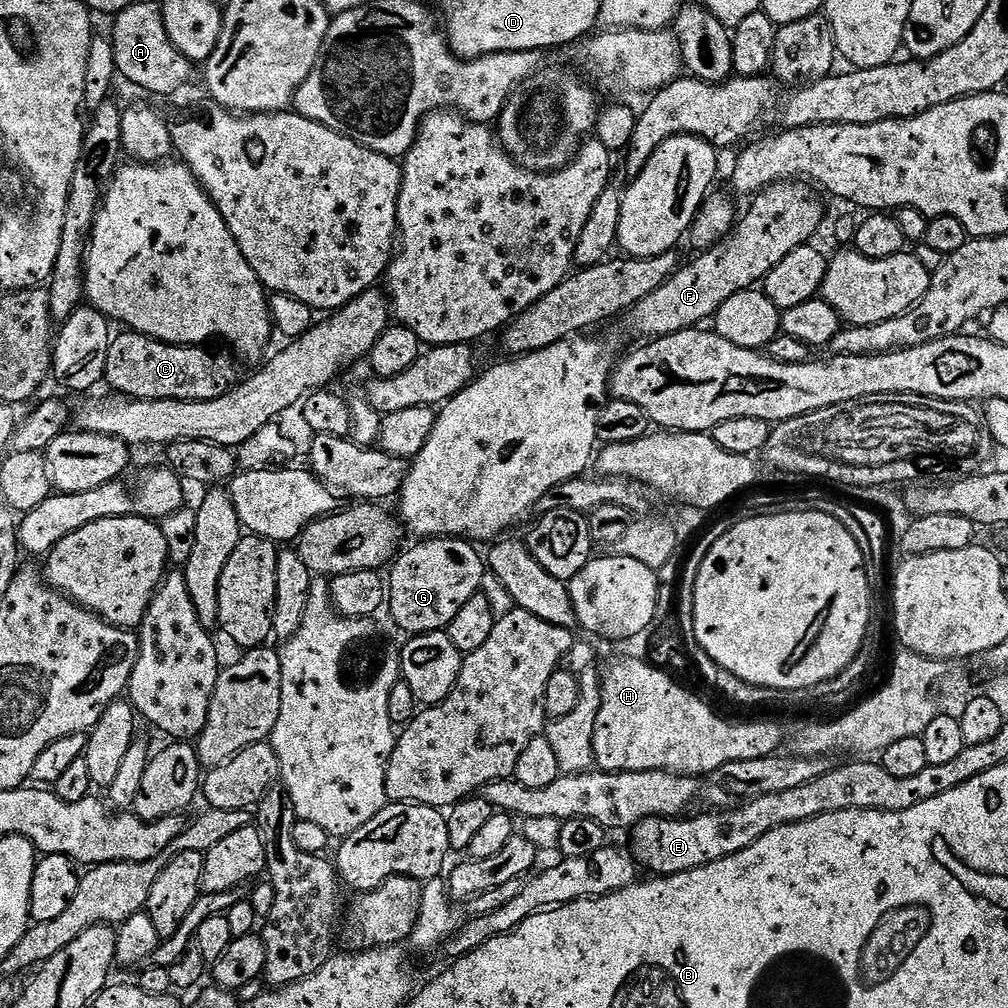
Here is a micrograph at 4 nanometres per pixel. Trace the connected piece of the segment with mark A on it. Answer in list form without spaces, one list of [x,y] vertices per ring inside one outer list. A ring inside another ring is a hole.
[[[134,2],[126,6],[121,12],[115,13],[112,24],[112,49],[115,54],[116,70],[132,84],[153,92],[156,96],[168,96],[176,92],[192,76],[193,61],[187,60],[170,42],[166,34],[164,19],[159,7],[154,3],[140,4]]]

